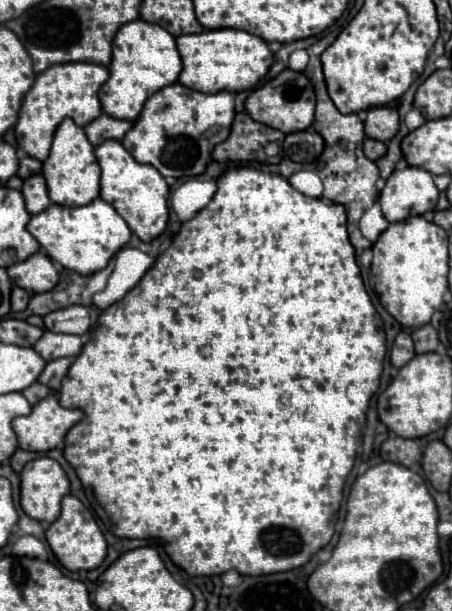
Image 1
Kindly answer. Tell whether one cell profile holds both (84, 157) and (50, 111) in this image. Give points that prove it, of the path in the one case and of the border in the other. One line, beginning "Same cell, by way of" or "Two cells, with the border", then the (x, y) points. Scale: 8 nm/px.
Two cells, with the border (43, 162), (49, 157), (57, 127), (65, 119), (72, 119), (78, 126), (83, 126), (84, 128)

